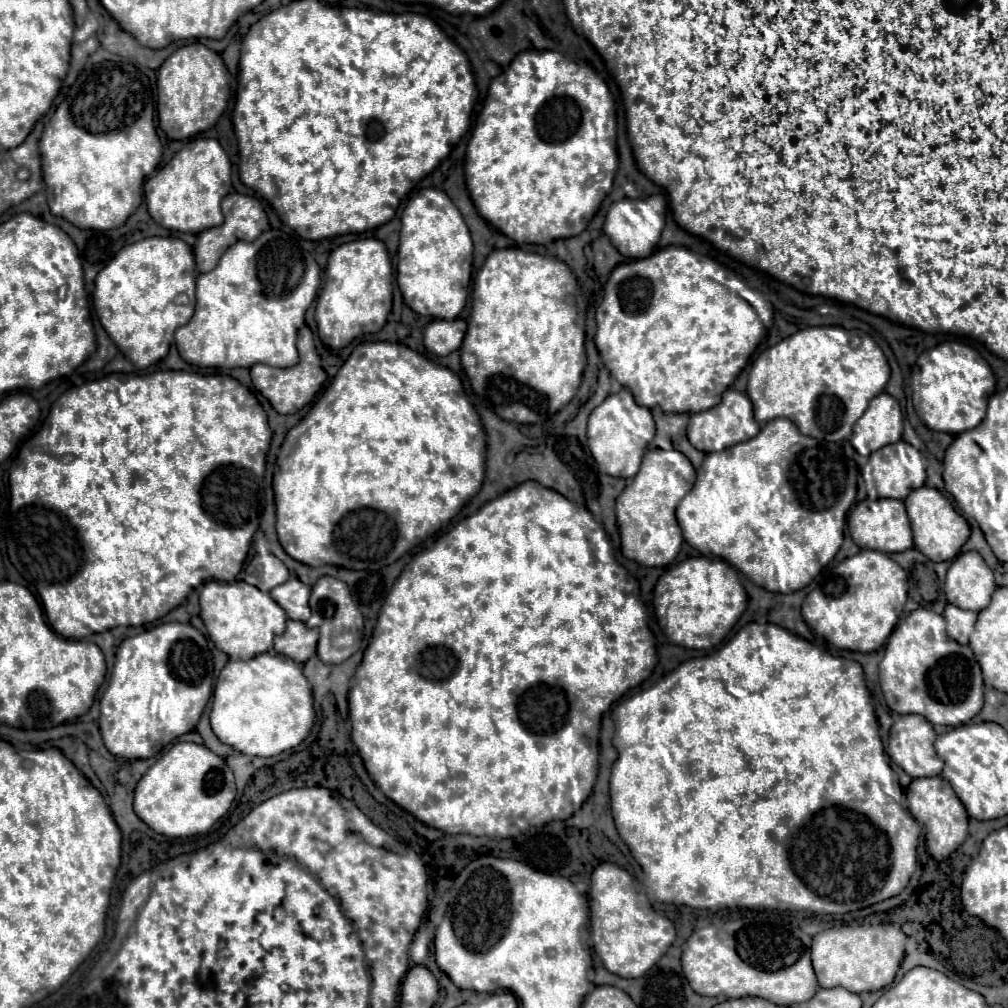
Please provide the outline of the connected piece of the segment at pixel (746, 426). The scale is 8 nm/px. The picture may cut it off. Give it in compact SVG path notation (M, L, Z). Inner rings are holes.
M733 388L723 392L723 400L717 406L713 406L705 412L691 414L689 426L687 426L689 442L701 452L721 452L733 444L753 438L757 432L759 432L759 422L753 418L753 406L751 406L749 396L743 392L737 392Z

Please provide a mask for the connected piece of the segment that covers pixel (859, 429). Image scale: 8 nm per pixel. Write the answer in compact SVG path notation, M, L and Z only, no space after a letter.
M887 392L875 396L869 402L865 414L853 426L851 444L861 456L869 456L871 452L899 442L903 432L903 414L899 402Z

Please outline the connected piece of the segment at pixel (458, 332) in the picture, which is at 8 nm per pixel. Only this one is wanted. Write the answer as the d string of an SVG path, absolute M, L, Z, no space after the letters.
M433 320L425 328L425 348L437 356L447 356L463 342L467 324L465 320Z

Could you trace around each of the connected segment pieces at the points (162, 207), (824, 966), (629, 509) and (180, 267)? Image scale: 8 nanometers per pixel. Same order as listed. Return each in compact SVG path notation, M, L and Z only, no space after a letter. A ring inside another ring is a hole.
M195 138L185 144L169 164L145 182L145 200L151 218L163 228L199 234L223 224L221 200L231 192L231 162L213 138Z
M895 924L841 926L819 932L817 936L813 936L811 946L811 960L819 986L823 988L843 986L855 994L881 990L883 986L889 986L903 960L905 942L907 936Z
M649 450L643 456L641 468L631 484L617 498L617 524L621 534L623 556L648 567L668 567L683 544L681 528L675 518L675 508L681 498L693 488L695 468L675 450Z
M161 236L143 238L135 244L123 246L123 250L115 254L111 264L97 274L93 292L95 312L103 328L111 336L111 340L137 368L147 368L163 360L169 352L175 330L191 320L195 312L195 278L197 268L193 250L179 238L161 238Z

